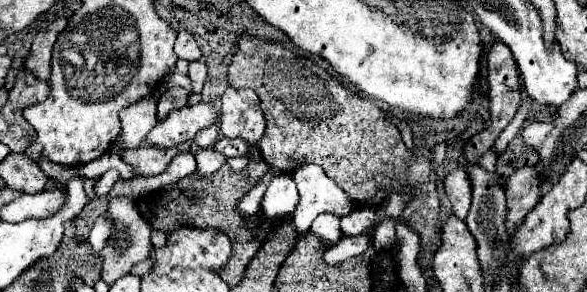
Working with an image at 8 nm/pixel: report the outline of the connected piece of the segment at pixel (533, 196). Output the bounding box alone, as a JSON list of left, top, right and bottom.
[505,166,543,228]

